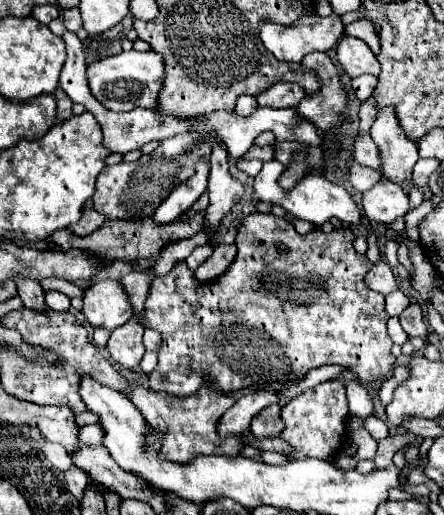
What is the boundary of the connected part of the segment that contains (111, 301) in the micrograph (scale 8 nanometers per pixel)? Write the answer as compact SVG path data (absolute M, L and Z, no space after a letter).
M105 279L85 289L83 315L93 329L113 331L129 321L133 311L129 309L125 291L121 291L121 283Z

